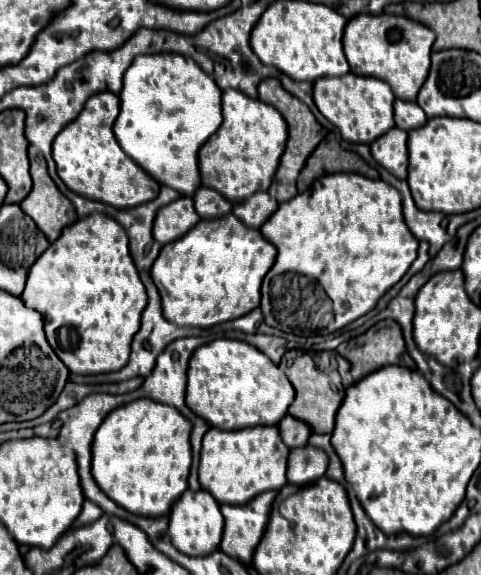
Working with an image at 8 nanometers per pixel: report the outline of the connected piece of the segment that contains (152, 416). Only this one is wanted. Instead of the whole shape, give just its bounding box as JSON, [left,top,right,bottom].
[91,399,191,517]

